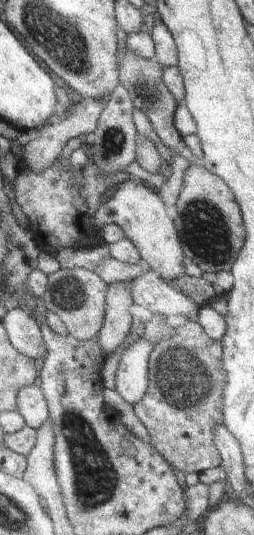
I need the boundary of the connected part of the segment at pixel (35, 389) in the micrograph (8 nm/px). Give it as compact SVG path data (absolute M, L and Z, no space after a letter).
M39 383L25 387L17 398L18 412L24 417L26 425L39 430L50 420L50 407Z

